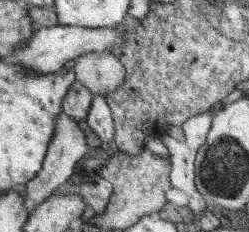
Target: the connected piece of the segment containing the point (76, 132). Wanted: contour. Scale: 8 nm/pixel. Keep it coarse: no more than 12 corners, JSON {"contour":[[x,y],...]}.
{"contour":[[58,116],[45,164],[26,183],[29,214],[88,155],[78,123]]}

